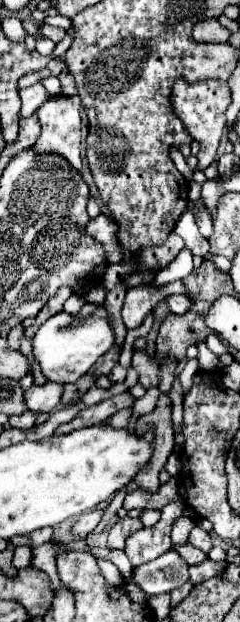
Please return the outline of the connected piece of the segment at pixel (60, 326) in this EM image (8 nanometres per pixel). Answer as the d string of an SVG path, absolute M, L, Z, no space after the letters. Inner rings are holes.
M84 303L78 315L58 313L50 317L32 339L32 355L38 361L46 379L54 383L74 383L78 381L96 361L114 345L114 331L108 323L104 305Z

